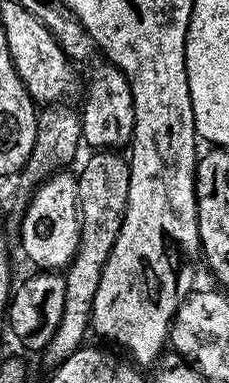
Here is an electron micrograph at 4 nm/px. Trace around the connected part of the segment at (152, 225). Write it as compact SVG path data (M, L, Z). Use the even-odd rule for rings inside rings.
M130 160L125 218L119 227L119 239L115 239L115 247L103 267L103 279L99 279L99 287L95 291L91 307L92 332L114 341L118 350L126 349L138 366L151 364L167 349L173 316L194 288L193 256L201 252L197 226L197 161Z

